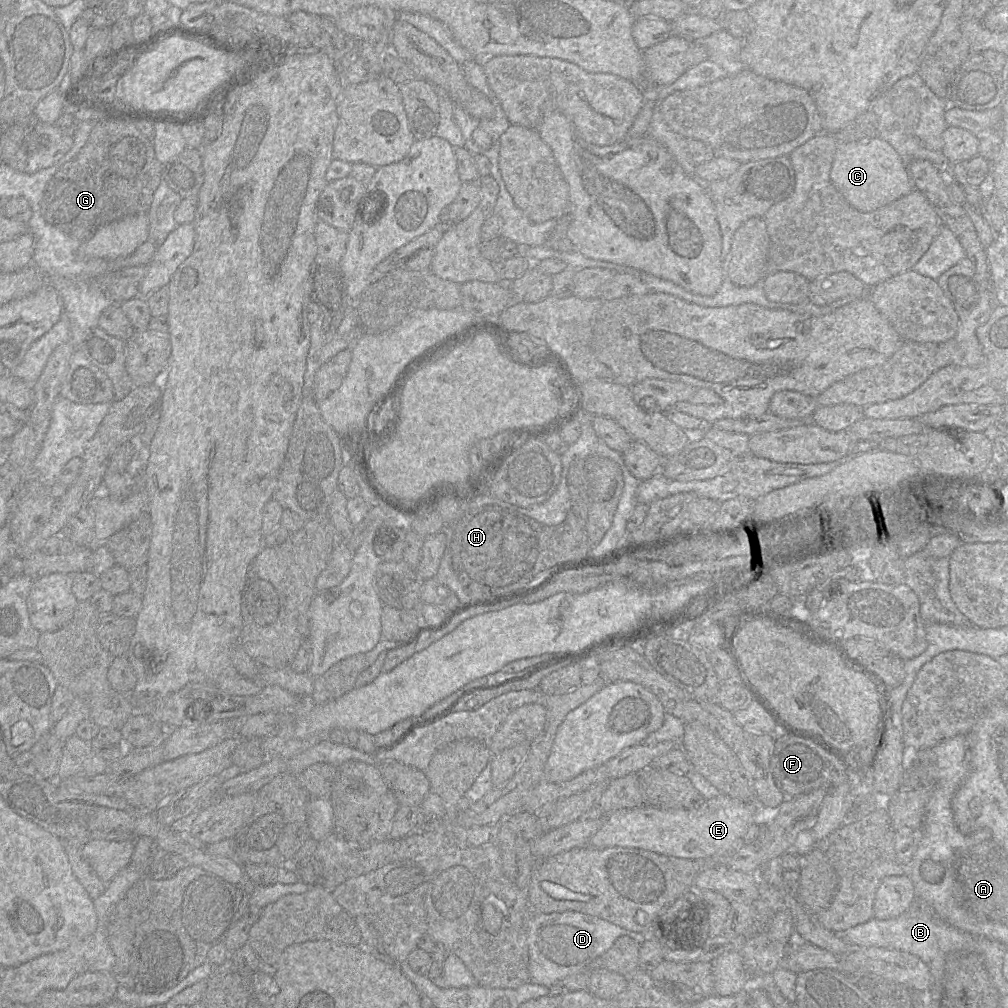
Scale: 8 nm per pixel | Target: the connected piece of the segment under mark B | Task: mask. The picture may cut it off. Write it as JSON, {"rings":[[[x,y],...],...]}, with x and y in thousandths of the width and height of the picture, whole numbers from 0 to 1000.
{"rings":[[[908,891],[902,902],[889,911],[882,913],[870,913],[866,911],[858,916],[849,918],[843,922],[839,922],[838,924],[836,924],[836,926],[829,927],[834,929],[836,933],[845,938],[850,938],[853,939],[870,938],[880,941],[895,942],[911,949],[922,960],[922,963],[925,967],[925,973],[921,981],[915,984],[910,984],[910,986],[911,988],[929,989],[929,992],[934,992],[934,997],[936,985],[937,956],[939,947],[945,943],[957,942],[971,946],[975,951],[976,957],[984,974],[983,966],[979,958],[978,949],[975,944],[970,942],[970,930],[974,929],[964,928],[962,926],[954,925],[944,920],[943,918],[936,914],[933,910],[931,910],[923,901],[923,899],[912,891]]]}

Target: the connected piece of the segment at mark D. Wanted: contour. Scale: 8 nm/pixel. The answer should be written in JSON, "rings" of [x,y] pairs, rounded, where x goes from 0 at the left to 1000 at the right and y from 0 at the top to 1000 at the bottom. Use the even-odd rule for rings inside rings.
{"rings":[[[571,904],[528,907],[523,931],[525,974],[547,979],[564,967],[583,963],[584,957],[603,943],[609,935],[622,929],[635,938],[643,928],[628,925],[591,909]]]}

